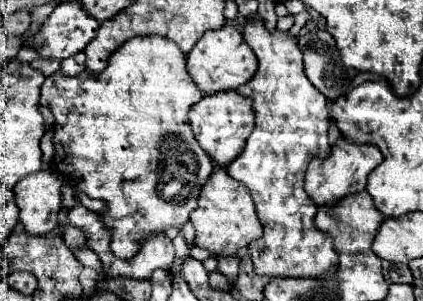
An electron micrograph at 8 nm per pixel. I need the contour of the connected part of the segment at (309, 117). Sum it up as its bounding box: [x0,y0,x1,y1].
[228,17,338,277]

